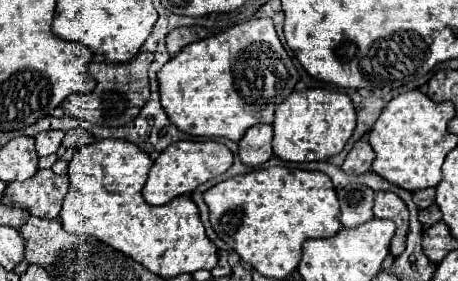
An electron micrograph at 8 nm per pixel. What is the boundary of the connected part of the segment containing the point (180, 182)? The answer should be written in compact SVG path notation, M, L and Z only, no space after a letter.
M182 140L182 142L174 142L156 158L156 162L154 162L154 166L148 174L148 182L142 190L142 196L150 206L168 204L172 198L190 194L200 184L208 182L210 178L216 178L216 176L224 174L232 166L232 158L234 158L232 152L222 142L216 142L216 140L206 140L206 142Z

